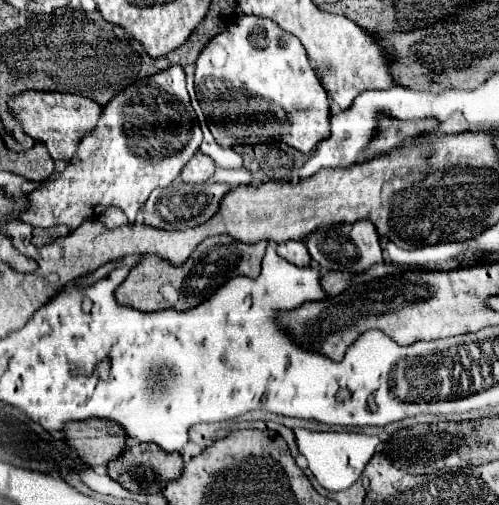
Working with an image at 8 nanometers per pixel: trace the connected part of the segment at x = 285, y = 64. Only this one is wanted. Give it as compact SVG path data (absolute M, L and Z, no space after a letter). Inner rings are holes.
M237 16L225 32L215 36L207 48L203 48L195 62L195 92L207 118L207 126L221 146L237 148L263 142L285 142L299 152L309 154L319 140L329 136L327 92L309 64L303 44L263 16Z

